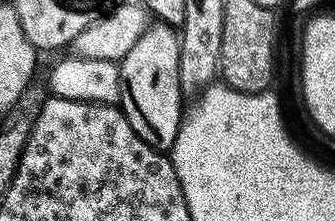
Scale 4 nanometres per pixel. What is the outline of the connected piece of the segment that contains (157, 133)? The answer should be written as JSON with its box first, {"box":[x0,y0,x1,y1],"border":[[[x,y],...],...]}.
{"box":[121,23,183,149],"border":[[[150,23],[145,33],[127,50],[121,61],[121,112],[131,122],[131,130],[150,148],[172,149],[183,115],[183,97],[179,86],[179,54],[181,42],[178,33],[168,24]]]}

